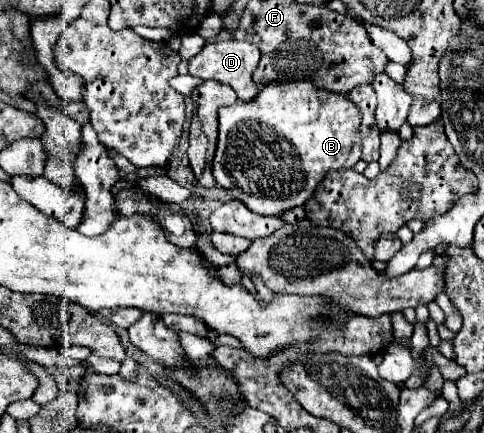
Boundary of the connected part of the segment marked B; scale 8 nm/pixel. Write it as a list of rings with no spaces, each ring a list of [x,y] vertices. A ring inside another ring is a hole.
[[[310,81],[266,85],[254,101],[236,101],[230,107],[222,107],[218,115],[220,137],[212,167],[214,179],[232,195],[232,199],[242,201],[258,215],[280,215],[292,207],[304,205],[314,197],[316,187],[330,169],[350,169],[362,157],[360,109],[348,99],[348,95],[320,91]]]

